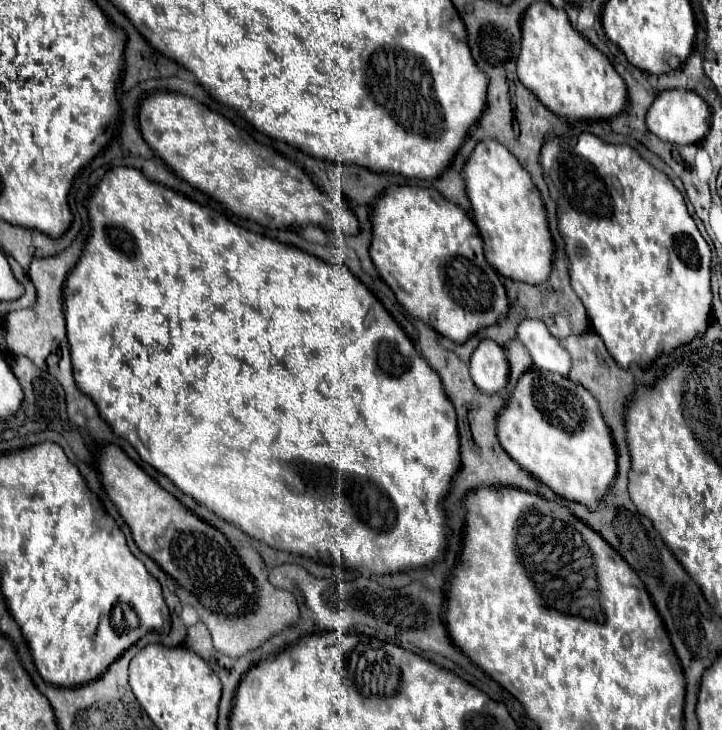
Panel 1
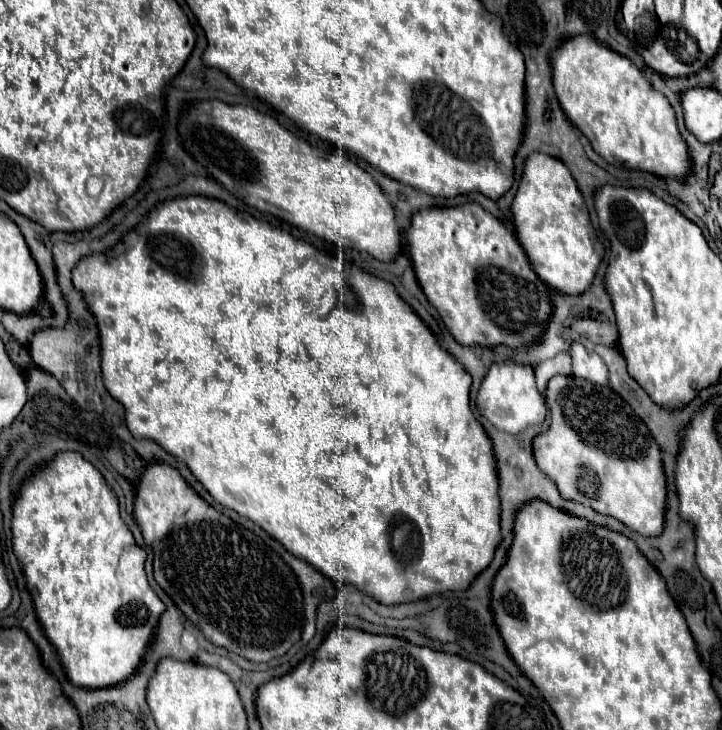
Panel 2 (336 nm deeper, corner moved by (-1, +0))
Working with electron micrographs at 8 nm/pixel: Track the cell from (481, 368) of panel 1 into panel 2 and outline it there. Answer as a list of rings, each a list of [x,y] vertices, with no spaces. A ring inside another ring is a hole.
[[[512,359],[504,363],[492,363],[476,399],[480,415],[484,415],[494,427],[516,435],[518,431],[526,429],[528,425],[542,423],[546,417],[546,403],[544,395],[536,389],[534,383],[534,369],[530,365],[516,363]]]

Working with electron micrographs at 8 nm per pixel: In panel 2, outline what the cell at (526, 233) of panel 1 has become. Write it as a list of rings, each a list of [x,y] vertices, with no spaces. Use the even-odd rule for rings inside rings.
[[[532,153],[526,159],[518,195],[512,203],[512,221],[520,247],[544,283],[568,295],[580,295],[590,287],[604,247],[592,229],[580,191],[560,159],[544,153]]]

